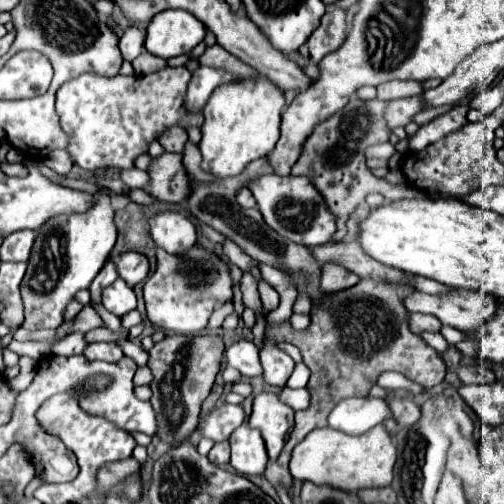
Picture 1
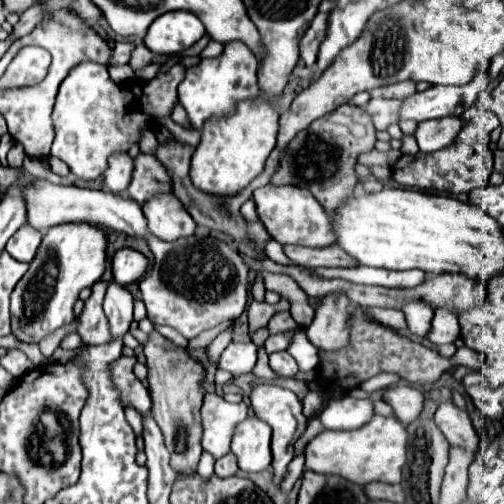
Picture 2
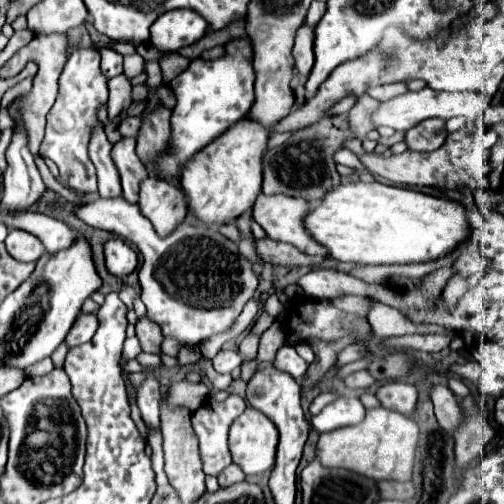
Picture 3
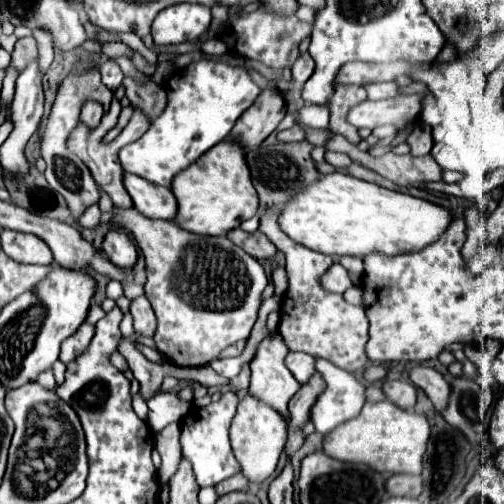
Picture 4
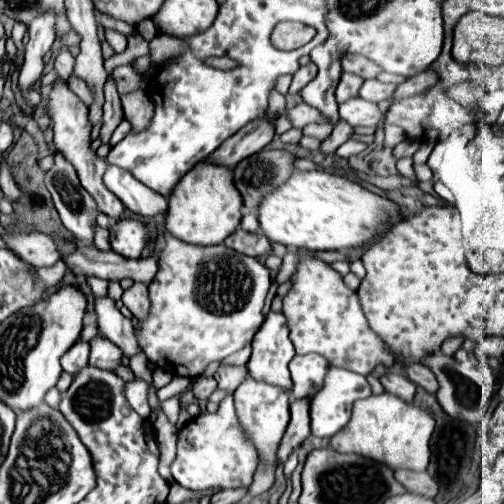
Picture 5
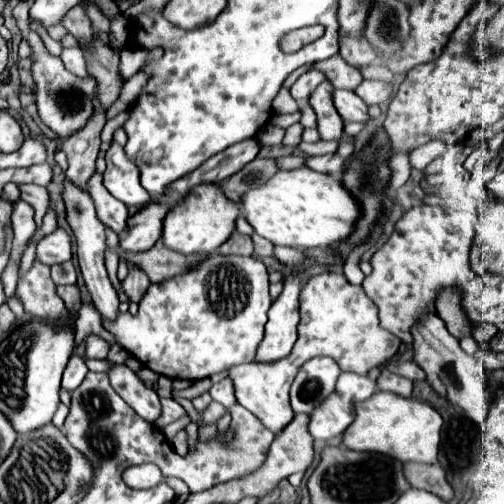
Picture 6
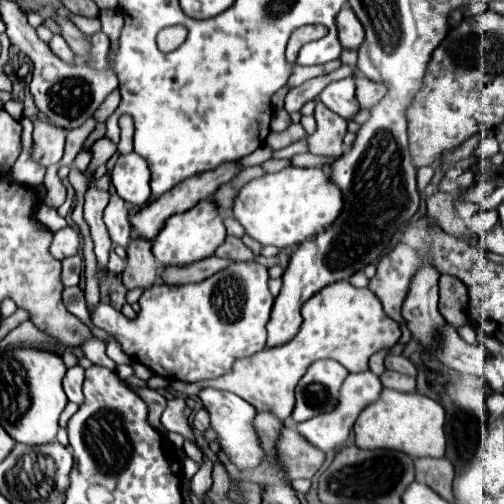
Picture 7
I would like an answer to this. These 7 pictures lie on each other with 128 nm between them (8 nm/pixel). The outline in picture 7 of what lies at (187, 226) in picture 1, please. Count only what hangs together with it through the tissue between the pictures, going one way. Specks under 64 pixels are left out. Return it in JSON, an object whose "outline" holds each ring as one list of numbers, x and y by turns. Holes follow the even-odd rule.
{"outline":[[136,152,118,156,112,182,118,196,134,206,144,206,150,200,150,170,146,160,142,160]]}

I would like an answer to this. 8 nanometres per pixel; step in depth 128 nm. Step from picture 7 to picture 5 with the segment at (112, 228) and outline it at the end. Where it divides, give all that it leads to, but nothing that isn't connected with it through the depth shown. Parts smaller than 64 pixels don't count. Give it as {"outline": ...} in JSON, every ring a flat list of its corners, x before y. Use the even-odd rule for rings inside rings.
{"outline":[[58,76,52,84,52,92,48,96,48,102,44,104,44,112,46,116,52,120,52,126,54,126,54,144,58,150,64,152,66,160,72,162,72,166,76,168,78,172,78,178,80,178,80,184,84,190,90,192,90,196,96,200,98,204,98,210,102,214,106,214,108,218,112,220,118,220,124,212,124,204,108,190,104,188,102,184,102,176,104,176,104,170,106,170,106,160,104,158,98,158,92,150,90,150,90,122,88,122,89,109,86,108,86,104,70,90,68,82]]}

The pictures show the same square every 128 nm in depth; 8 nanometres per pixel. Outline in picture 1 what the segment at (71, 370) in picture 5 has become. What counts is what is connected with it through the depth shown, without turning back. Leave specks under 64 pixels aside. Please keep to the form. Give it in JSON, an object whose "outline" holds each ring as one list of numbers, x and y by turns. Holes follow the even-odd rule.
{"outline":[[108,260,108,264,100,270,100,274,98,274,98,276,92,280,92,284,90,284,90,294,92,294,90,304,92,304,92,306,98,306,98,304,102,302,102,290,104,290,108,284,112,284,116,278,118,278,116,266,114,266,112,260],[124,338,124,340,116,340,116,344,124,350,124,354,128,354,130,358,134,358,138,366,144,366,144,364,146,364,146,352,144,352,140,346,132,344,128,338]]}

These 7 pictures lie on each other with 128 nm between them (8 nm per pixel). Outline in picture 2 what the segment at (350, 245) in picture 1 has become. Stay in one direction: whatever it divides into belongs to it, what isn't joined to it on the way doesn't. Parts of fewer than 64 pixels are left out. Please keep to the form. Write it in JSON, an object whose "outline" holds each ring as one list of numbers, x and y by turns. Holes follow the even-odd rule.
{"outline":[[284,246,284,254,304,266,304,268,320,268,320,266,358,266,342,248,304,248,304,246]]}

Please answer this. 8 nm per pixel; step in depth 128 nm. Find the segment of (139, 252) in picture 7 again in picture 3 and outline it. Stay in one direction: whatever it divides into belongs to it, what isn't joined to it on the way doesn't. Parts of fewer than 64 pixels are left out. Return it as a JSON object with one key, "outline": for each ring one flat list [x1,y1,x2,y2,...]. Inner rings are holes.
{"outline":[[148,316,138,318,138,322,136,322,136,336,138,336,144,352,160,354,162,332,160,332,160,326,156,322,152,322]]}

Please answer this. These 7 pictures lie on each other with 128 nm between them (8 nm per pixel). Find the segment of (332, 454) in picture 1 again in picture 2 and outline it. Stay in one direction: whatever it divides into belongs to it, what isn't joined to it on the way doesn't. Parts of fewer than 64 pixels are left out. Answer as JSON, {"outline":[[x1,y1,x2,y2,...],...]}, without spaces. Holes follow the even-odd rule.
{"outline":[[374,414,372,420,358,430,324,430,314,436,306,446,306,468,320,474,338,474,362,486,370,482,400,484,406,464,406,446,406,426,394,416]]}

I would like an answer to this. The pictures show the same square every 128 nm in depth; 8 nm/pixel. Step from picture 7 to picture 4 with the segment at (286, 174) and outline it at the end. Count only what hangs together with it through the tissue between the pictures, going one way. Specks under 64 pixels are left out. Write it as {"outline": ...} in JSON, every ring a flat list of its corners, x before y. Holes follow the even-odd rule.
{"outline":[[332,172,320,176,314,184,308,184,308,188,300,188,300,192,282,206,278,224,284,234,310,250,330,256,364,258,370,252,392,256,422,250,444,232,450,218,448,210,426,200,380,188,344,172]]}

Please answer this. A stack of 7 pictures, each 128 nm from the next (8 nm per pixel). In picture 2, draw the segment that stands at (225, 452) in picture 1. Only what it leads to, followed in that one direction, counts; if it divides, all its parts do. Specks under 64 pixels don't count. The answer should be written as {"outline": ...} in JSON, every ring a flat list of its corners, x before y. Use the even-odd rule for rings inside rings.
{"outline":[[230,452,226,456,222,456,220,460,216,460,216,476,220,478,230,478,230,476,236,476,238,472,238,464,236,464,236,456]]}

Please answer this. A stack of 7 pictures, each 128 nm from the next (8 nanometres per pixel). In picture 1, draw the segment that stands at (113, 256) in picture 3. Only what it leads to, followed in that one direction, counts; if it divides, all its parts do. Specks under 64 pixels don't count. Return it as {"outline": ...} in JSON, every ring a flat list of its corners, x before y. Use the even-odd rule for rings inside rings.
{"outline":[[124,252,116,260,116,270,118,270,118,276,128,286,134,286,134,284,138,284,138,282,142,282,146,278,148,258,144,254,140,254,140,252]]}

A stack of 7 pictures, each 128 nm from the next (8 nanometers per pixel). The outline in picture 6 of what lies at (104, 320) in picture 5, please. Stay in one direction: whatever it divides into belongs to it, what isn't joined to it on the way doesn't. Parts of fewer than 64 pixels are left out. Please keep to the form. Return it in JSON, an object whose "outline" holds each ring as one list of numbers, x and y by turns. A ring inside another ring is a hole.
{"outline":[[66,180,64,184,64,202,66,202,66,220,70,224,70,228,74,230,76,236,76,244,78,244,78,262,80,262,80,272,84,276,84,282,90,290,92,296,92,304,96,306,96,310,104,316,104,318,116,318,118,316,118,294,112,286,112,282,108,280,106,274,106,266,104,266,104,250,106,250,106,238,104,238,104,230,106,226,98,220,96,210,94,210,94,202,88,196,88,192,84,192,82,188,70,184]]}

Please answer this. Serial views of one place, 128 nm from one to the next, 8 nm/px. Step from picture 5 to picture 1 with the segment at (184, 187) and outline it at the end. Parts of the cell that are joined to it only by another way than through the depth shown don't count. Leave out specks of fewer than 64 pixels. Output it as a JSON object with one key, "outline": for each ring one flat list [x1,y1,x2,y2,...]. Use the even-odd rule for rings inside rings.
{"outline":[[268,78,242,80,236,84,226,84,212,92,204,108,202,124,202,170,214,178,238,176,246,166,262,156,268,156,280,136,280,114,284,108,282,92]]}

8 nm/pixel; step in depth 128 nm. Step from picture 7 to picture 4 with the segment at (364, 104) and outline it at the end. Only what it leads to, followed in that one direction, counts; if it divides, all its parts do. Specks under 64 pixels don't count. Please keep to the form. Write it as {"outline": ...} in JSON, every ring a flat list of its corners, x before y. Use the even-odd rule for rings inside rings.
{"outline":[[380,82,380,84,368,84,364,86,368,92,370,100,386,100,386,98,394,98,398,94,398,86,396,82]]}

